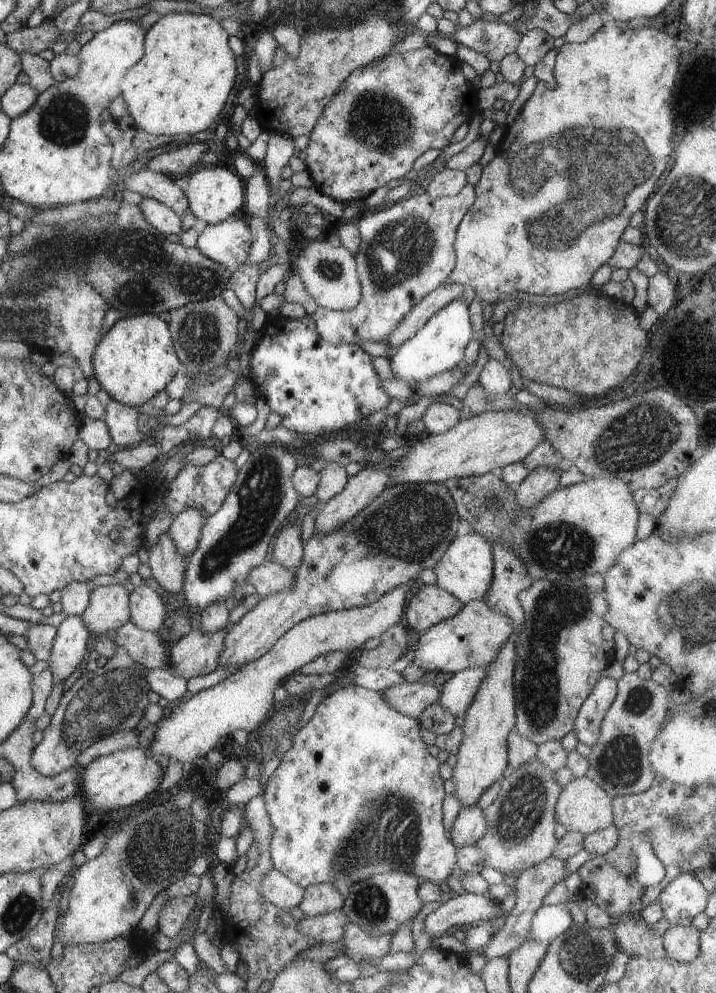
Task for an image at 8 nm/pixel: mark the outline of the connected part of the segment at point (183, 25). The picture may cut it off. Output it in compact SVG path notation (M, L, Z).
M184 13L184 14L166 14L154 23L149 32L145 36L145 55L131 68L128 74L121 82L121 95L125 105L127 106L127 112L132 116L136 126L144 132L150 133L152 136L166 135L167 137L176 136L176 134L184 134L193 138L196 132L202 132L210 128L214 124L214 120L220 114L224 104L228 102L228 96L234 88L234 80L236 80L236 60L234 59L234 52L228 45L228 33L222 28L220 22L217 22L211 15Z

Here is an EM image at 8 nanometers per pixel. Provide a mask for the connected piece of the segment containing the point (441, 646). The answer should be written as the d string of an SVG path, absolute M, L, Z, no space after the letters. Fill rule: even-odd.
M485 600L466 603L456 616L443 620L420 634L411 665L424 671L448 675L472 667L486 667L498 656L512 631L512 621L490 610Z

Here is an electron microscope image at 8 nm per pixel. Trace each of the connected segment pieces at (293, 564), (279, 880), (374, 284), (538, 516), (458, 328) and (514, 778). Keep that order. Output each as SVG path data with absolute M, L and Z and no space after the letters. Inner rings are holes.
M289 522L273 539L274 561L282 567L296 571L303 559L303 538L301 526L292 526Z
M276 869L269 870L262 877L259 891L268 902L284 910L298 907L305 893L305 889Z
M468 184L455 197L434 199L428 193L418 190L384 208L374 210L365 208L358 217L357 227L361 241L355 256L362 298L349 311L331 311L324 307L316 309L311 317L322 340L329 345L352 345L358 340L383 341L420 300L444 284L449 277L456 264L454 241L457 228L474 201L475 188Z
M491 472L477 477L448 479L444 484L454 499L459 518L468 522L470 532L484 537L491 545L501 541L523 561L533 581L554 581L559 576L576 579L588 573L603 574L617 563L618 556L625 548L638 540L636 528L640 513L634 504L633 492L623 480L617 478L586 479L581 483L559 487L549 492L538 504L524 510L517 501L516 488Z
M458 297L450 301L450 304L441 308L438 312L435 312L434 316L431 316L430 320L427 320L425 325L421 329L418 329L418 332L411 339L404 342L395 355L390 357L391 370L393 371L394 378L402 379L408 386L411 386L411 382L425 381L431 379L439 372L450 370L455 366L461 366L463 364L464 350L466 350L468 342L473 338L468 307L469 304L464 297Z
M535 757L521 769L504 774L496 800L483 810L487 820L486 832L473 844L483 852L482 867L488 866L503 875L516 876L552 856L559 841L554 836L554 828L558 823L555 804L562 790L554 782L553 772Z

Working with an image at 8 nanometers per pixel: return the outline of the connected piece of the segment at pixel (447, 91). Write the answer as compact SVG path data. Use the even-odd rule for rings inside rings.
M425 46L424 48L411 50L405 54L392 53L388 56L384 56L382 60L377 60L374 64L368 64L364 68L358 68L356 72L352 72L340 86L340 90L332 96L332 100L326 104L326 108L322 111L322 114L315 122L312 132L309 134L309 144L306 148L306 161L308 172L314 181L314 187L318 189L318 192L333 198L334 200L345 202L354 202L363 200L372 194L373 190L383 187L391 180L398 180L407 178L413 174L412 165L416 162L417 158L420 158L424 152L431 148L442 150L450 144L454 132L459 126L462 126L464 122L470 122L472 120L476 109L476 94L477 91L473 88L472 83L464 77L461 69L461 61L456 56L450 57L436 50Z

